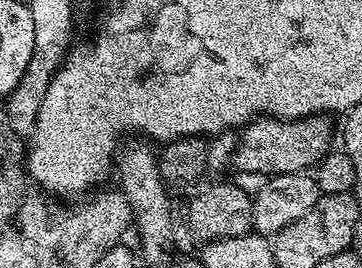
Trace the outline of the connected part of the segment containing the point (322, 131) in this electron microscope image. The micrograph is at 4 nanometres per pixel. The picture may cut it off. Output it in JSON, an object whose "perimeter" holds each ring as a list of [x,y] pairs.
{"perimeter":[[[327,115],[304,116],[301,120],[277,120],[274,116],[262,116],[244,125],[239,133],[239,142],[235,145],[231,158],[231,167],[240,172],[253,172],[259,178],[290,174],[291,172],[308,172],[315,169],[319,160],[333,147],[332,124]]]}

